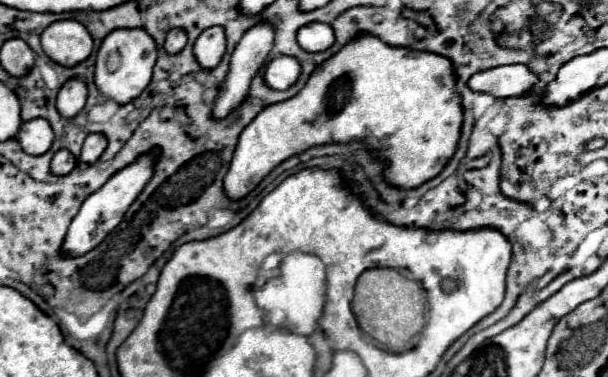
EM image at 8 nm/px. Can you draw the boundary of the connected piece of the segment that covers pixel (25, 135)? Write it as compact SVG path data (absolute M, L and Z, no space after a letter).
M32 118L22 124L18 132L18 142L26 154L44 154L54 140L54 132L46 118Z

